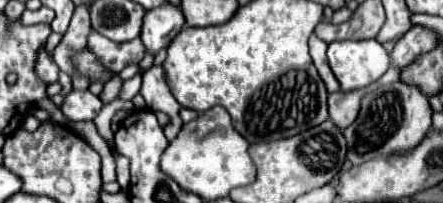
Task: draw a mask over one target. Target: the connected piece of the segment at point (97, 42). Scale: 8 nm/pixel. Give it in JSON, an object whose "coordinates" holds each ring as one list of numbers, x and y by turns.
{"coordinates":[[91,31,89,35,89,49,107,65,111,73,119,73,123,67,131,63,139,63,145,55,145,47,141,39,125,41,125,43,115,43,111,39,101,37,97,31]]}

